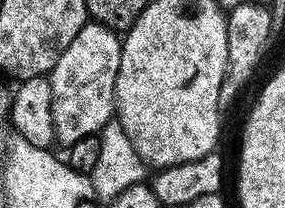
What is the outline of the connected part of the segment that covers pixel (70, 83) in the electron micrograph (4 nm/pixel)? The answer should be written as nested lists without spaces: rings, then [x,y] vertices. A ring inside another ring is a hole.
[[[88,21],[77,32],[77,36],[71,44],[61,53],[57,63],[49,73],[48,82],[54,94],[55,113],[63,116],[67,114],[71,118],[85,118],[89,120],[87,126],[90,133],[98,133],[114,117],[115,111],[115,90],[117,69],[120,68],[120,48],[122,41],[118,33],[101,25],[99,22]]]

